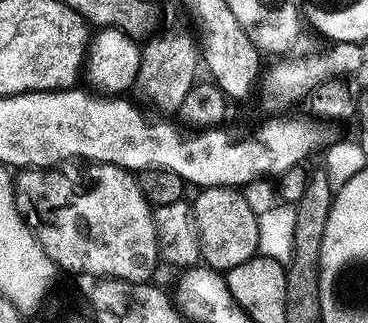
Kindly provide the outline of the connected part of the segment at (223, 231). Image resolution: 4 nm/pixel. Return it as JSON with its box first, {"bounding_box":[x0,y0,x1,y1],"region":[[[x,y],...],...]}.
{"bounding_box":[191,186,258,273],"region":[[[205,186],[191,200],[198,229],[200,258],[215,271],[226,273],[242,261],[250,261],[258,252],[258,211],[252,208],[243,190],[235,187]]]}

